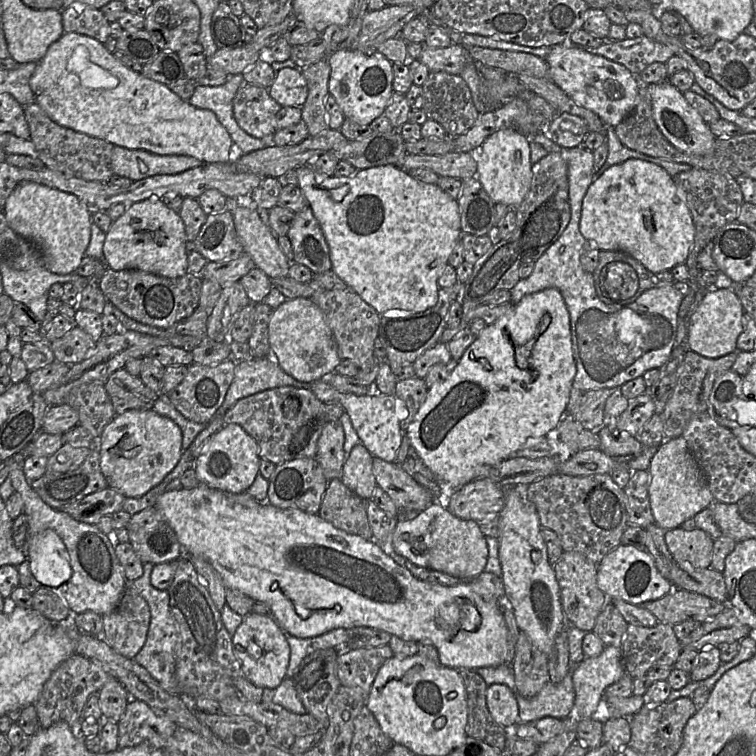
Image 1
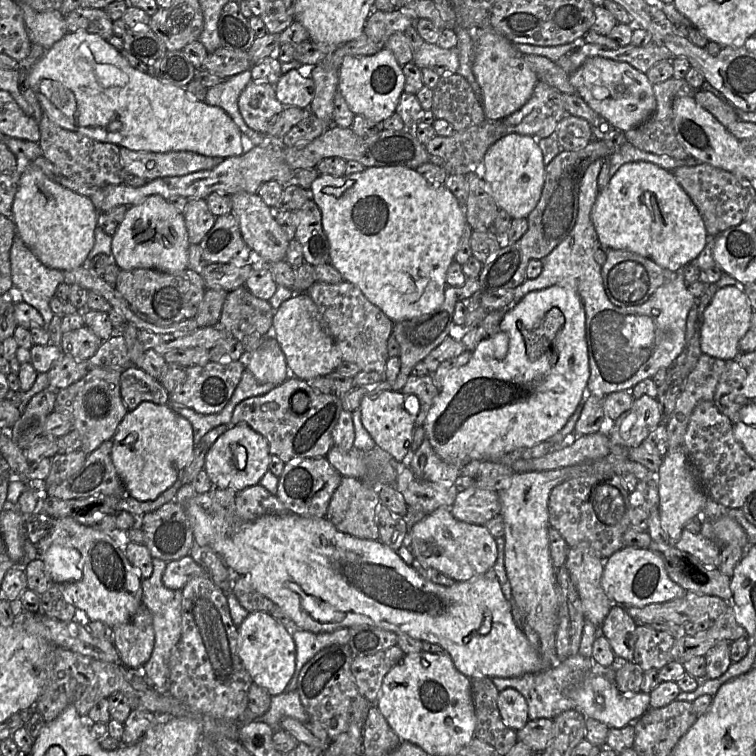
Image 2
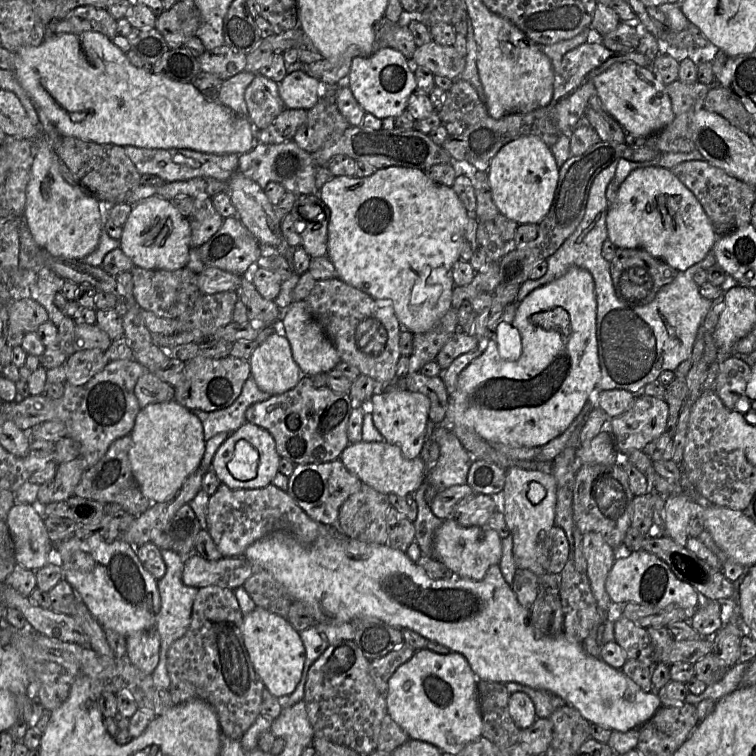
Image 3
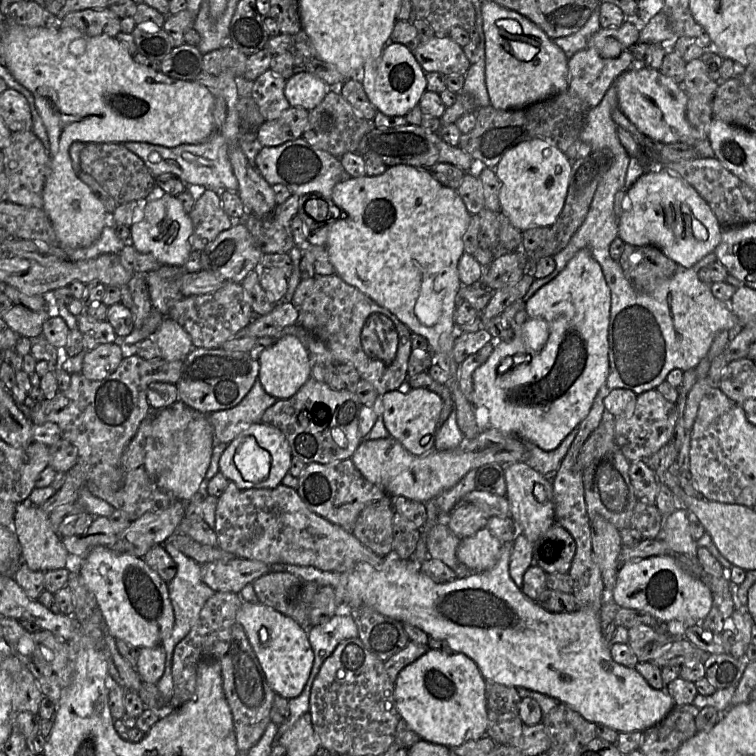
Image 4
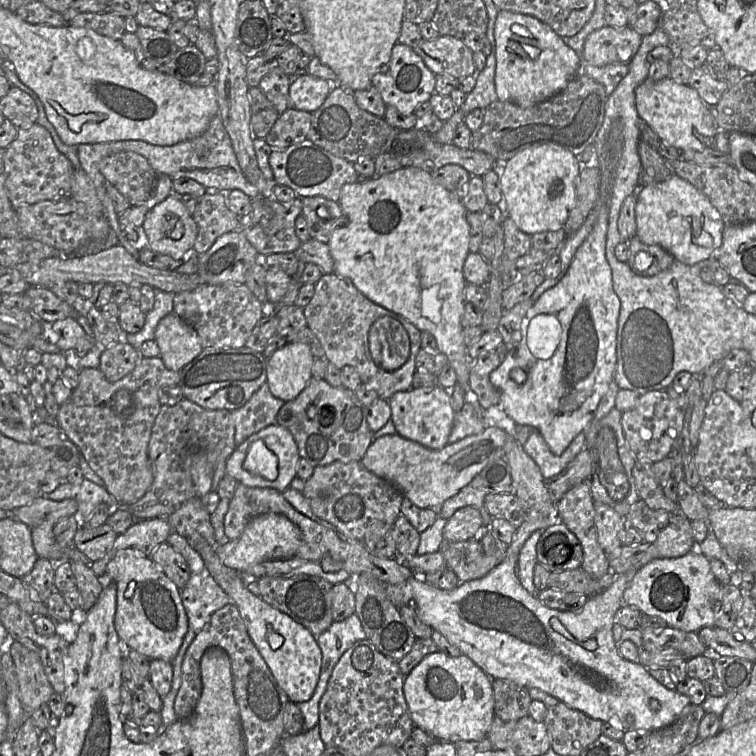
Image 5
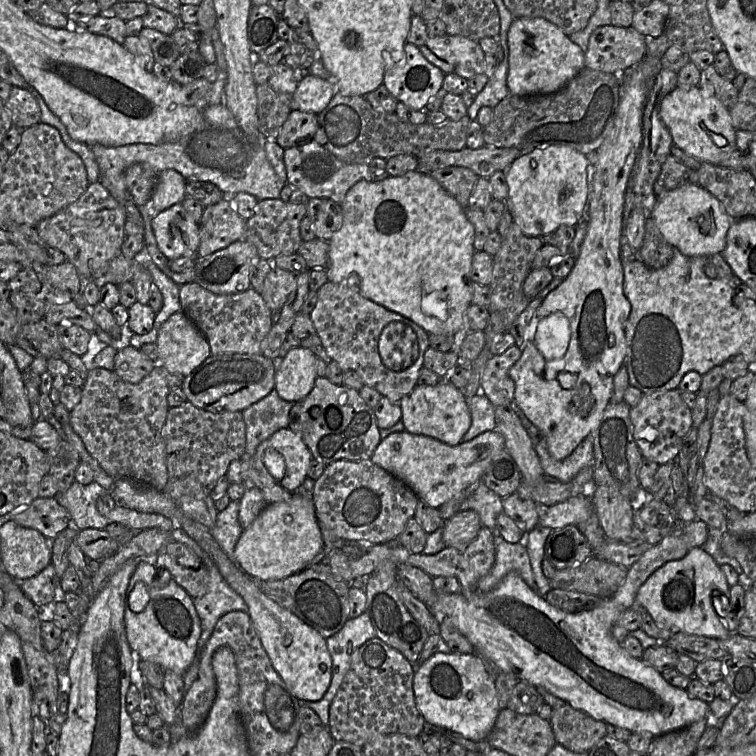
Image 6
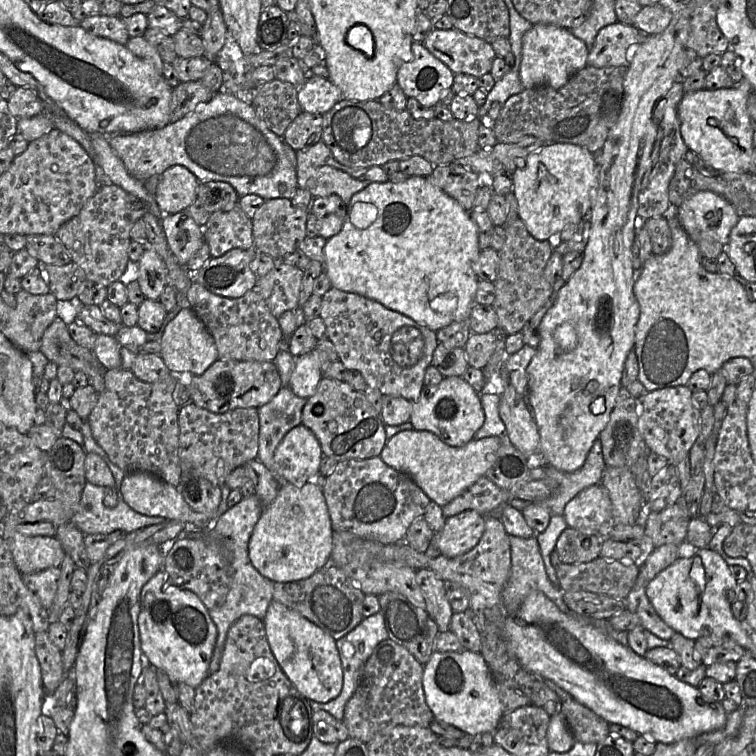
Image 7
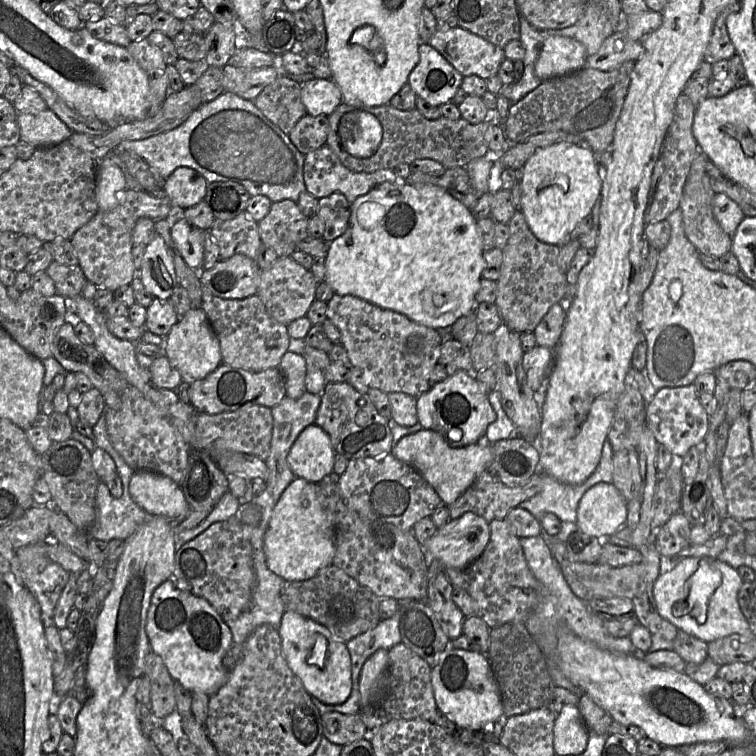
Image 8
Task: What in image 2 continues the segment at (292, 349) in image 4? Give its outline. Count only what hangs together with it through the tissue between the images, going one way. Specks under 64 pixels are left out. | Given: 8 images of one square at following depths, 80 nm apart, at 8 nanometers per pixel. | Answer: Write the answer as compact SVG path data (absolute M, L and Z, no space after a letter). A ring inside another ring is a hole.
M272 332L251 354L247 354L247 369L261 383L280 385L290 376L285 355Z

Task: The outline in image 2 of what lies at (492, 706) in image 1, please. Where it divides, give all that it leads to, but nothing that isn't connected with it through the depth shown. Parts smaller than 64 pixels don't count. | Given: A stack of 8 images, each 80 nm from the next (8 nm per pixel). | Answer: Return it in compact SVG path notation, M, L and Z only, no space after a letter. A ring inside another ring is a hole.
M506 688L499 692L497 705L503 723L509 728L518 731L530 720L525 698L513 688Z

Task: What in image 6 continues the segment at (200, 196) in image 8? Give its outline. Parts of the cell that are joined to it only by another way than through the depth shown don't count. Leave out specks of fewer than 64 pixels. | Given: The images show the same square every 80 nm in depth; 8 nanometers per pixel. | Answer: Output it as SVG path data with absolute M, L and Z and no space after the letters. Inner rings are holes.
M167 169L159 173L157 184L149 200L154 213L159 213L186 198L186 179L176 170Z

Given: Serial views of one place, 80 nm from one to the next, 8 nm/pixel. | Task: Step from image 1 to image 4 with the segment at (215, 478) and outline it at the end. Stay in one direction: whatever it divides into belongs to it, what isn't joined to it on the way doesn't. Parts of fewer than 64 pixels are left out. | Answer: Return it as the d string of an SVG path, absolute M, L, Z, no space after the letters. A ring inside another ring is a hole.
M252 424L227 444L219 458L219 473L240 489L272 489L281 485L292 459L287 439L278 428Z

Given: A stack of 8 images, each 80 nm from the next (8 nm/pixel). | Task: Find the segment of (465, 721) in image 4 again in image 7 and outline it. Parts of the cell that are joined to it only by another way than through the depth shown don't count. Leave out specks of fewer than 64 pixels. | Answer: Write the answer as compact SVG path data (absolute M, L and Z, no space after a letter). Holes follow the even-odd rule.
M434 652L424 665L422 684L434 718L470 735L494 731L504 714L498 689L480 652Z

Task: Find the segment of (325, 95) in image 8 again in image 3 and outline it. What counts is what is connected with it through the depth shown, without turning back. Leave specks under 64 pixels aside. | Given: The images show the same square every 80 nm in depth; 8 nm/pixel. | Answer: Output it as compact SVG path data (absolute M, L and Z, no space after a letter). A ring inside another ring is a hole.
M294 71L278 83L279 95L286 109L304 109L314 107L321 99L323 84L305 71Z

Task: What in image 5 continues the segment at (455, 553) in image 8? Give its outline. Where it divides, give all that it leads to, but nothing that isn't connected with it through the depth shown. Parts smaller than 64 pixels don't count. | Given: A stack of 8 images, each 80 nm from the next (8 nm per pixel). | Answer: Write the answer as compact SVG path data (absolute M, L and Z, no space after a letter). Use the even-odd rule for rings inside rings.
M472 506L458 509L447 519L443 530L445 541L461 542L477 537L484 529L480 511Z

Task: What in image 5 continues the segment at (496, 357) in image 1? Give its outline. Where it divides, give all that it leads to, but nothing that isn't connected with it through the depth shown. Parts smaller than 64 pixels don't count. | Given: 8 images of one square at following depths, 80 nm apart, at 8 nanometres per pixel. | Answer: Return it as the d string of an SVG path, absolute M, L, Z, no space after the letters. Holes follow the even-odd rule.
M614 128L610 135L610 151L602 160L597 156L600 171L598 219L587 238L578 248L562 279L546 290L523 318L521 340L515 347L508 347L502 363L490 374L490 381L500 393L497 407L515 423L535 428L544 438L550 451L562 454L572 440L590 424L601 398L609 390L616 369L616 344L618 317L621 302L613 289L612 271L606 258L608 229L608 191L613 185L620 157L624 151L623 128Z

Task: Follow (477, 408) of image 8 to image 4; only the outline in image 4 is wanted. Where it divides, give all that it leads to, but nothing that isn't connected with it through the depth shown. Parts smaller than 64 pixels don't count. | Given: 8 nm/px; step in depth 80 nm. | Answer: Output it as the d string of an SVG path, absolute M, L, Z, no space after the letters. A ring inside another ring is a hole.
M399 388L378 395L373 408L382 418L389 436L399 441L411 454L420 456L435 451L435 437L443 408L441 397L425 388Z

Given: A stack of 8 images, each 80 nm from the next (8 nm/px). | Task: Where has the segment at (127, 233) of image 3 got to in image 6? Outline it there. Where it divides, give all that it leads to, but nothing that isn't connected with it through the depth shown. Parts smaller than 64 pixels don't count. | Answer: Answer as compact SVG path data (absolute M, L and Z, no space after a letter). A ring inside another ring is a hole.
M182 203L155 214L151 227L158 248L169 260L197 253L199 225L189 216Z

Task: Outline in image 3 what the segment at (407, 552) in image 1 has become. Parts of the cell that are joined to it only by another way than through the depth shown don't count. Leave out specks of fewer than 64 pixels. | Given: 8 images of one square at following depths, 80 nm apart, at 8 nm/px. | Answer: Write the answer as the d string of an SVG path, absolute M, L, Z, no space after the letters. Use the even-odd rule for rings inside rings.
M453 518L443 520L436 530L433 557L443 563L457 577L481 580L491 566L498 565L502 557L502 539L487 526L462 527Z

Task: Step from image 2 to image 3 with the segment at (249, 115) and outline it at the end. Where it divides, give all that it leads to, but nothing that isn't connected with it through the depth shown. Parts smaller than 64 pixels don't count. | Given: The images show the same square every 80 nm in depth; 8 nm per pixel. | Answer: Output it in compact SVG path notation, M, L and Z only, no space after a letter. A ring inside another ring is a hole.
M255 75L244 93L247 117L256 130L266 128L285 109L279 95L279 84L261 75Z

